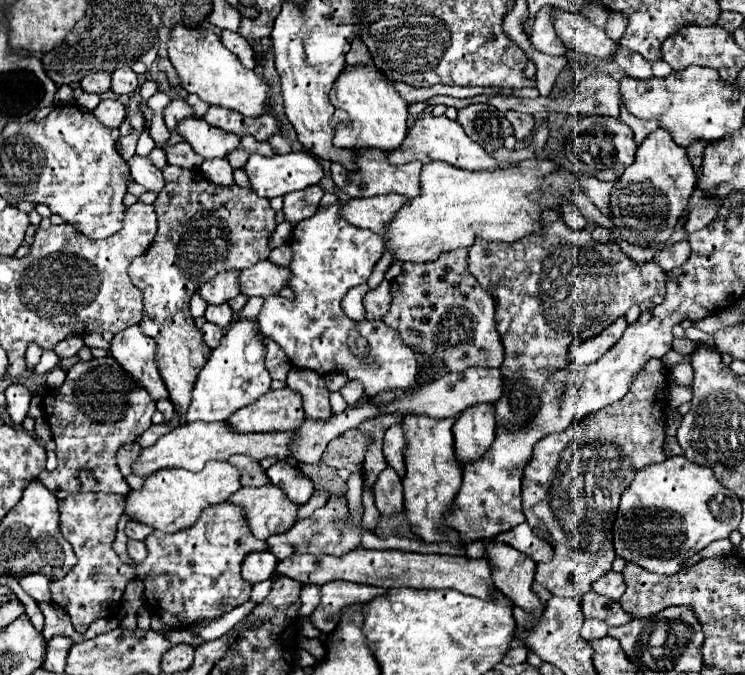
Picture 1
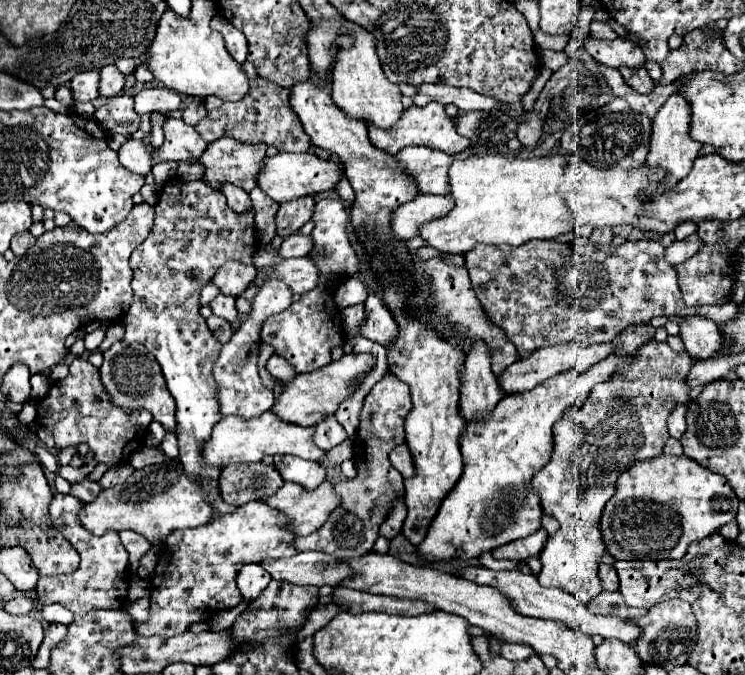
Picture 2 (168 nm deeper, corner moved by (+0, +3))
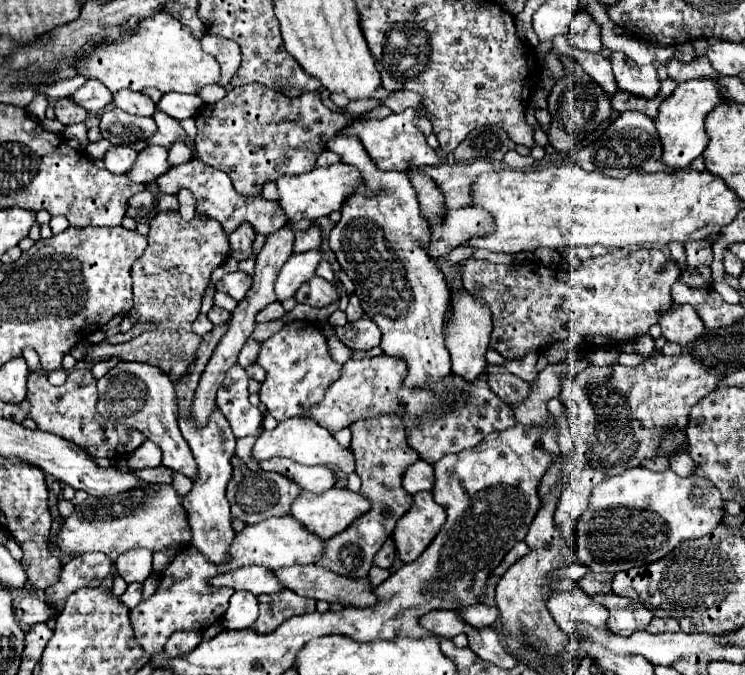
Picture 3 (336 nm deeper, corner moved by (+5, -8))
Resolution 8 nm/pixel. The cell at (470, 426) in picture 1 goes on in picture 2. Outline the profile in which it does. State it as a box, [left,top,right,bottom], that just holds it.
[461,341,505,421]

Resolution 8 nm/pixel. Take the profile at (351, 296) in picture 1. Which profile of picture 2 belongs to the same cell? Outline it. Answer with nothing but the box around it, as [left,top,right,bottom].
[333,277,367,311]

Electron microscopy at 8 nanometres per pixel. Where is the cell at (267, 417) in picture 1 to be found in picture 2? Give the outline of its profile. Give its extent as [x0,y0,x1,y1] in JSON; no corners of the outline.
[271,353,375,427]

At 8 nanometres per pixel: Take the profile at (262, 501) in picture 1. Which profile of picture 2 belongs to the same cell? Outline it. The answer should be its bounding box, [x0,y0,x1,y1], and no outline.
[265,481,341,535]

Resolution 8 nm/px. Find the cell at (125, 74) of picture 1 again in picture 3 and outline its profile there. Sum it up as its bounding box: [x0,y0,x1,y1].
[72,80,112,112]

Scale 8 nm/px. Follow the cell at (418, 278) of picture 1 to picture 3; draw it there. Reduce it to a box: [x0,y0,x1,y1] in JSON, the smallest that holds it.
[490,364,528,404]

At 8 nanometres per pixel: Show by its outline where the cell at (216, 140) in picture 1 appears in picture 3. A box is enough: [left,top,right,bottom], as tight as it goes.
[128,146,172,182]

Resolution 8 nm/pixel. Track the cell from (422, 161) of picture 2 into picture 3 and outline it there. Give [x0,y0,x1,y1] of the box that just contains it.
[422,162,494,208]

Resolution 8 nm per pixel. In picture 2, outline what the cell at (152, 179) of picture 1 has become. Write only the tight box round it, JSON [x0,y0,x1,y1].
[119,139,153,175]

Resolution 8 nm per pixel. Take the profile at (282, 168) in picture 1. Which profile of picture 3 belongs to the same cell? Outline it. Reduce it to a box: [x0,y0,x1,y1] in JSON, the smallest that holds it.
[276,162,364,222]

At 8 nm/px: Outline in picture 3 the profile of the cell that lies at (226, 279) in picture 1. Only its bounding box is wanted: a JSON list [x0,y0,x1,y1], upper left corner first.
[216,270,252,302]

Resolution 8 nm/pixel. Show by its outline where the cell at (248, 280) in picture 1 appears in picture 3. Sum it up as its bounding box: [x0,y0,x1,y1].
[296,276,338,306]

